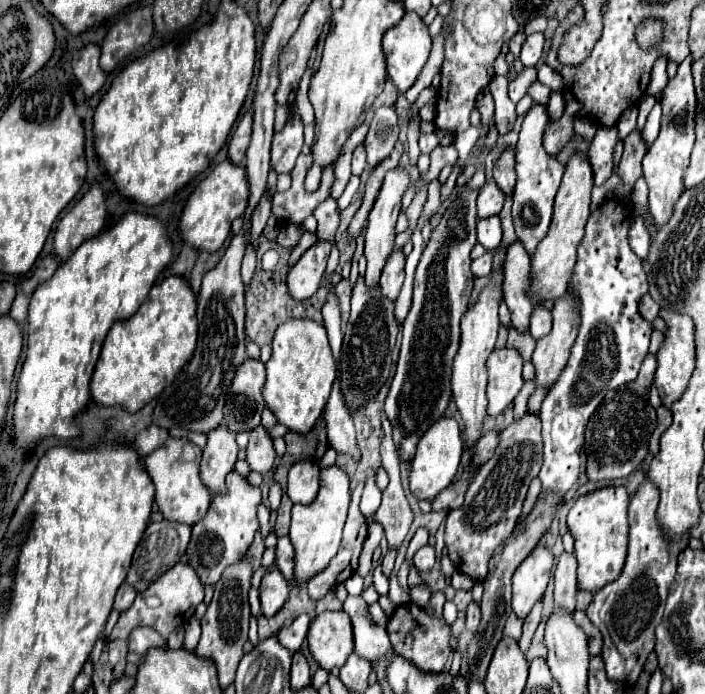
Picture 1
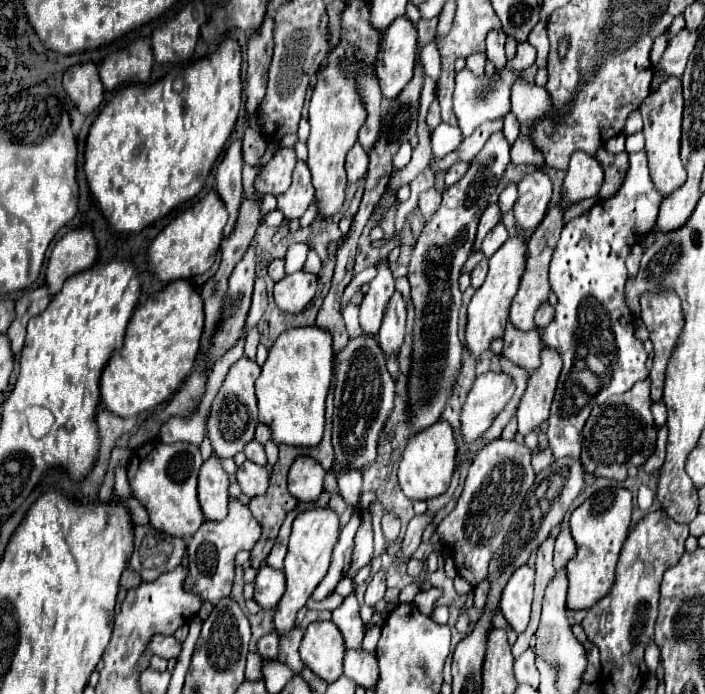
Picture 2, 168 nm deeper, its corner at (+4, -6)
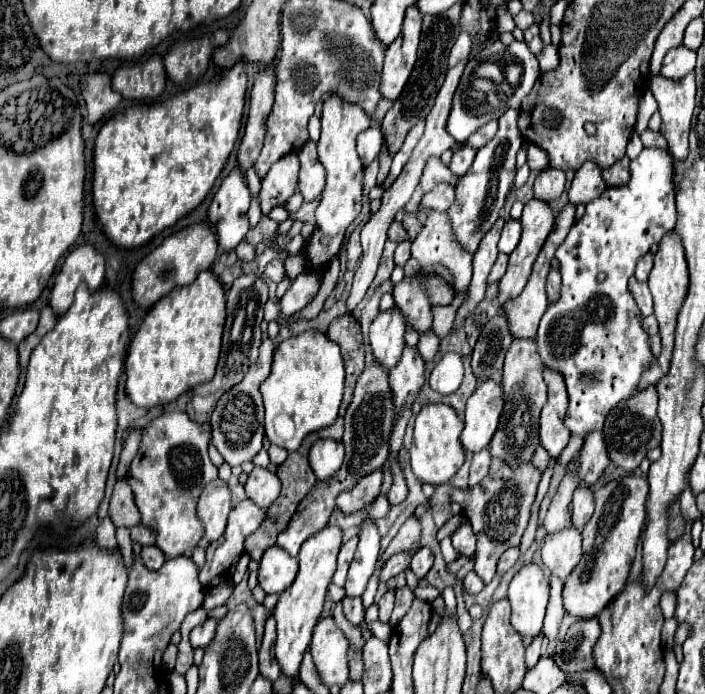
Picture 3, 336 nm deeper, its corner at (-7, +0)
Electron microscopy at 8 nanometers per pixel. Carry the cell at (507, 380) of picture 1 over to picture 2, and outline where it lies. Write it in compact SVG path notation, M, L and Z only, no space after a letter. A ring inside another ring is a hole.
M485 372L477 376L461 408L461 432L467 444L475 442L505 408L515 392L515 382L509 374Z

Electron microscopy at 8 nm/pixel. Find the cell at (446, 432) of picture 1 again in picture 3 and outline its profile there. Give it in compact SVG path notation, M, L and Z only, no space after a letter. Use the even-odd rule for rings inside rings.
M428 404L420 410L414 424L414 442L410 448L412 472L422 484L440 486L450 482L450 478L464 464L464 446L460 442L462 420L448 404Z

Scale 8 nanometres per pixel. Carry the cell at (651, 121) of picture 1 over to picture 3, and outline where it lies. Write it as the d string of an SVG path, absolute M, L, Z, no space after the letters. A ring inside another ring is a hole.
M644 148L640 156L632 160L630 170L630 182L620 188L606 188L602 196L592 200L586 206L586 214L570 228L566 240L558 248L556 258L560 260L562 274L560 300L550 304L536 334L538 352L544 364L560 370L568 388L570 404L564 416L564 426L570 434L582 438L602 428L608 410L612 410L622 398L630 398L644 372L656 362L648 344L648 334L642 328L642 312L628 292L628 278L634 274L636 262L650 250L650 246L662 240L664 232L670 232L676 224L674 162L662 148Z

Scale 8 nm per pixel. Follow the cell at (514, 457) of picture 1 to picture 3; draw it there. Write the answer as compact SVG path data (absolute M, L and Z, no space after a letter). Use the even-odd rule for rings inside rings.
M492 458L488 476L470 488L454 490L452 500L462 506L462 516L472 524L476 534L476 554L474 554L474 572L488 584L496 574L496 562L502 552L520 544L520 538L528 526L530 510L538 490L542 472L532 462L520 462L516 468L504 460Z

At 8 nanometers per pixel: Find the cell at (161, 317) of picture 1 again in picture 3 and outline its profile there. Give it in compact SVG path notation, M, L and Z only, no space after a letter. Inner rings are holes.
M200 272L198 278L182 288L176 288L162 300L154 304L138 332L134 334L128 354L126 354L126 394L136 406L152 408L160 404L168 404L176 400L182 392L192 390L194 386L212 378L216 370L216 360L222 344L222 328L224 328L224 288L220 280L212 272Z

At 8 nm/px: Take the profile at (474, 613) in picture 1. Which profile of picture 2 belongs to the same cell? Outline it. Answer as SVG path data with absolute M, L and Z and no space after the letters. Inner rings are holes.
M485 578L485 580L475 588L475 592L473 592L473 604L475 604L477 608L483 608L485 602L487 602L487 594L489 594L489 580Z

